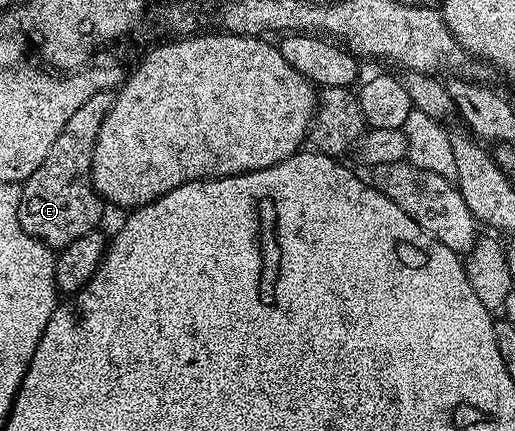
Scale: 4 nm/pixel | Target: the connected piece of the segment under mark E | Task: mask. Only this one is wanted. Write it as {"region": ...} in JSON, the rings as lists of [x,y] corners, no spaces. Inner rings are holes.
{"region":[[[109,90],[97,92],[90,100],[85,100],[69,124],[53,140],[53,148],[49,148],[49,156],[22,183],[23,195],[19,201],[19,219],[31,236],[38,242],[44,242],[52,250],[58,252],[63,247],[73,244],[77,236],[85,236],[91,230],[100,229],[99,221],[103,218],[105,203],[95,192],[95,185],[91,179],[91,165],[93,164],[93,150],[97,144],[97,132],[101,132],[101,124],[115,103],[115,94]]]}

